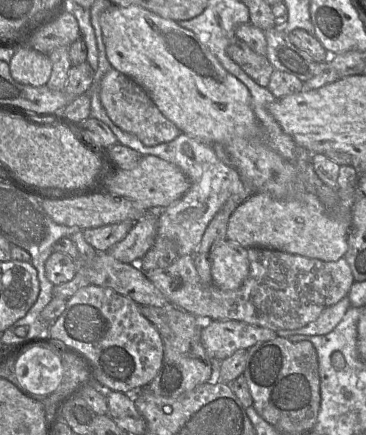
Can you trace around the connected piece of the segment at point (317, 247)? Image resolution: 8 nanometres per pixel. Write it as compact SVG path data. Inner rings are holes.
M308 191L294 198L277 199L258 192L240 204L232 213L226 238L244 248L265 248L325 262L343 257L348 249L349 225L331 217L319 198Z

